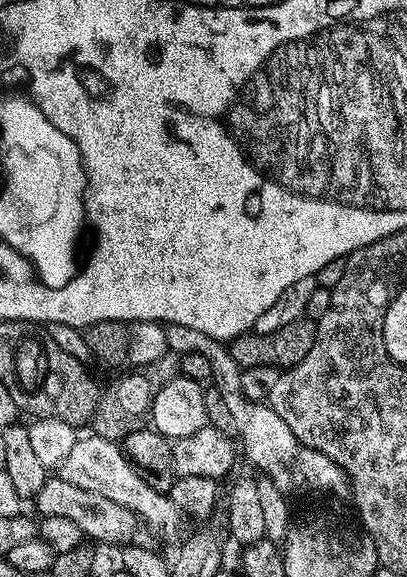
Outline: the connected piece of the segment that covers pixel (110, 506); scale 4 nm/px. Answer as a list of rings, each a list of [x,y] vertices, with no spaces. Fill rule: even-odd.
[[[47,477],[40,493],[34,495],[32,506],[39,511],[39,516],[65,517],[76,521],[76,525],[80,525],[83,536],[87,540],[95,539],[95,541],[90,540],[95,544],[133,544],[138,539],[137,535],[144,531],[138,516],[124,509],[124,505],[116,505],[116,501],[108,501],[108,497],[102,496],[99,491],[80,489],[80,485],[72,485],[72,481],[64,481],[61,477]]]

